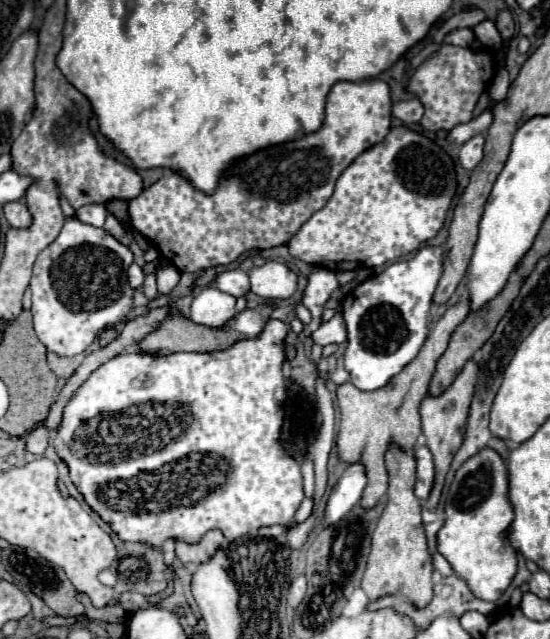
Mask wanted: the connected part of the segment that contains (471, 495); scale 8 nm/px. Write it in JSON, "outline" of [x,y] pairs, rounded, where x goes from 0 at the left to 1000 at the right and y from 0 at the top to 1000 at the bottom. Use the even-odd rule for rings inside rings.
{"outline":[[[895,703],[869,706],[836,731],[836,737],[829,737],[807,793],[811,815],[793,837],[796,865],[818,881],[822,894],[847,909],[862,934],[876,941],[902,941],[938,900],[938,862],[916,840],[935,812],[935,800],[920,775],[920,725]]]}

